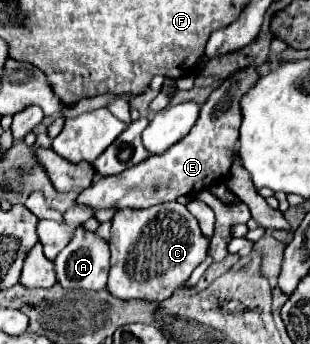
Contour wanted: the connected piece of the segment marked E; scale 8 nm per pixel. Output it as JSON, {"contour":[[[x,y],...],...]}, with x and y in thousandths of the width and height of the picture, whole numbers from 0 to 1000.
{"contour":[[[787,198],[748,215],[652,302],[632,360],[619,366],[606,395],[594,395],[581,413],[568,413],[568,424],[555,424],[555,436],[516,453],[484,453],[452,471],[452,483],[426,483],[374,512],[297,523],[297,535],[265,552],[239,587],[290,599],[303,610],[355,599],[374,610],[465,610],[497,593],[561,587],[568,576],[600,564],[632,564],[729,517],[761,436],[761,378],[774,372],[774,273],[787,273],[787,262],[800,262],[800,250],[813,250],[826,227],[832,215],[819,198]]]}

